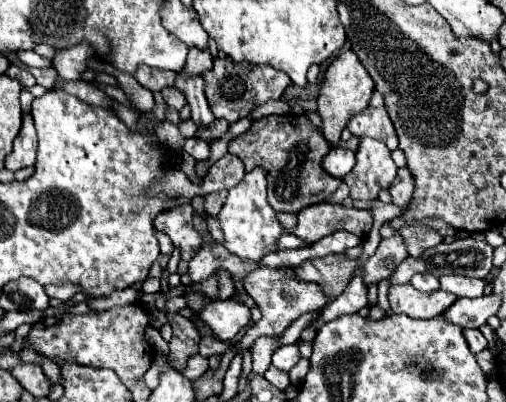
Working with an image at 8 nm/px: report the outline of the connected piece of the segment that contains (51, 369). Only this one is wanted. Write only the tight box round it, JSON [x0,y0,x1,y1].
[40,356,60,382]

